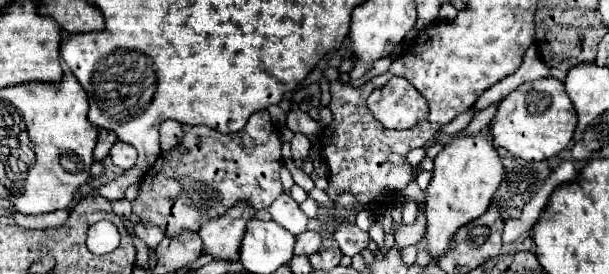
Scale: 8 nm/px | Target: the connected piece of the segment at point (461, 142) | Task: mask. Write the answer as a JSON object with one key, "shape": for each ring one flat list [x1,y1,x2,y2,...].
{"shape":[[482,130,474,136,460,134,452,142,448,142,442,148,442,152,434,158,432,174,434,178,426,190,426,234,424,238,428,242,428,252,434,258,440,258,442,254,446,254,446,246,450,246,454,232,488,210,492,196,502,182,504,166,494,146,492,134,488,130]]}

